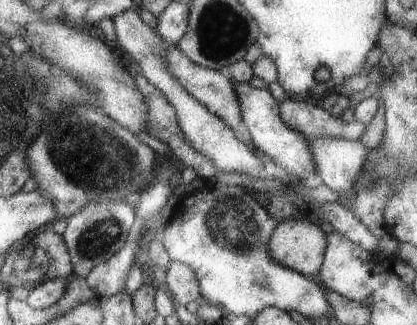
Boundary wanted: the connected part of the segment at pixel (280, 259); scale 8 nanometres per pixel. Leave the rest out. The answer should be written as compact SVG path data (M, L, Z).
M297 213L276 224L267 241L267 252L282 267L315 279L325 249L323 233L305 220L304 213Z

